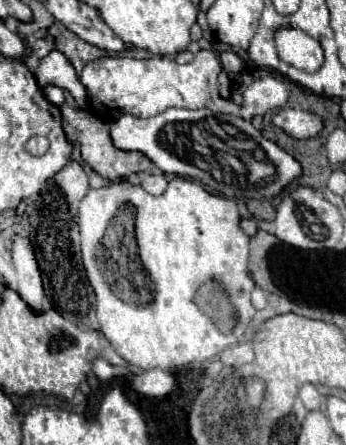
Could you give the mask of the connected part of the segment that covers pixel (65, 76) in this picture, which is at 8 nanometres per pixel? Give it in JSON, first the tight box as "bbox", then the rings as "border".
{"bbox":[35,51,87,109],"border":[[[51,51],[45,59],[41,59],[35,69],[35,79],[41,89],[47,85],[55,85],[55,87],[69,91],[71,97],[75,99],[75,103],[79,105],[79,109],[85,109],[87,91],[81,85],[81,81],[77,79],[73,65],[69,65],[69,61],[65,59],[63,53]]]}

